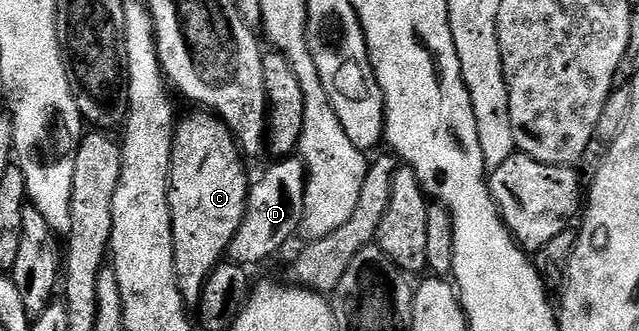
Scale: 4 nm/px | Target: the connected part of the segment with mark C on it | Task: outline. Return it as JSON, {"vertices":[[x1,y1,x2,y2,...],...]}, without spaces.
{"vertices":[[194,110,194,115,189,115,185,120,176,124,173,132,173,154,169,157,169,212,171,213,171,233,173,234,173,256,175,257,175,273,177,274,177,284,181,290,186,304,196,305,201,299,201,290,207,281,207,277,211,277,211,273,217,267,218,263,226,258,229,246,231,245,231,237,235,237,235,233,239,229,239,225,245,216,245,200,249,198,249,188,251,179,245,176,245,167,241,164,243,160,243,152,237,146,237,140,234,139,229,131,228,125,216,115,204,110]]}

